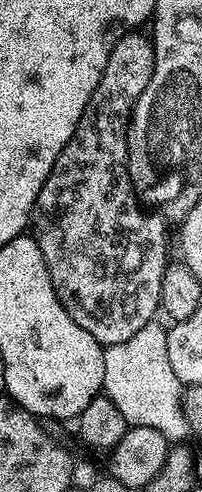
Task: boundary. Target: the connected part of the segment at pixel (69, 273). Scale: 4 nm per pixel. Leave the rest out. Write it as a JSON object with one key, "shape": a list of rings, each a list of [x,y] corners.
{"shape":[[[143,33],[121,37],[113,45],[101,81],[97,89],[93,89],[93,97],[89,97],[89,105],[85,105],[73,137],[69,137],[65,149],[61,149],[45,185],[41,185],[37,193],[29,224],[30,234],[41,249],[41,257],[45,257],[53,289],[65,313],[104,345],[129,341],[137,329],[156,318],[160,310],[161,273],[165,273],[169,261],[167,223],[159,215],[143,212],[140,196],[127,172],[127,130],[131,114],[155,68],[154,42],[139,34]]]}

